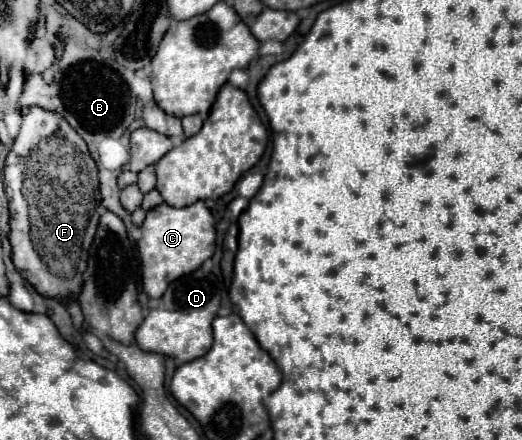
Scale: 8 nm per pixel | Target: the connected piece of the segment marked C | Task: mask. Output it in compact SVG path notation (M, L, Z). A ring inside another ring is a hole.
M202 201L182 209L162 203L148 211L140 229L142 237L138 241L138 253L142 259L142 289L150 299L160 299L174 279L194 273L214 255L214 217Z

